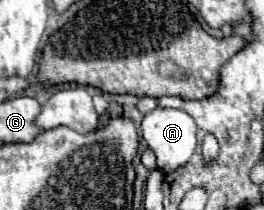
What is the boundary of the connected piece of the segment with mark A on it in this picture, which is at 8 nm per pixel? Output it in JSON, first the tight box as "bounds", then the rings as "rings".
{"bounds":[140,107,196,173],"rings":[[[156,107],[156,109],[152,109],[150,113],[144,115],[140,129],[142,129],[142,137],[146,139],[148,147],[154,151],[156,165],[158,165],[158,169],[162,173],[168,173],[168,171],[174,171],[176,167],[182,167],[184,163],[188,163],[188,159],[194,153],[194,147],[196,147],[196,123],[186,111]]]}

